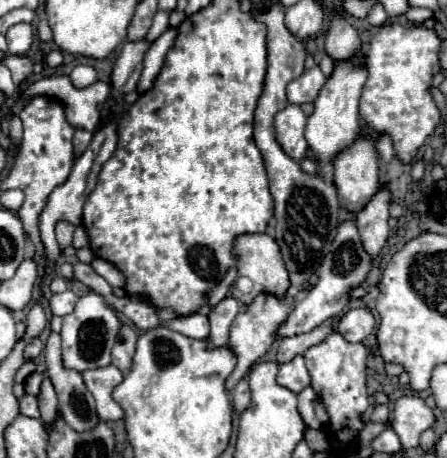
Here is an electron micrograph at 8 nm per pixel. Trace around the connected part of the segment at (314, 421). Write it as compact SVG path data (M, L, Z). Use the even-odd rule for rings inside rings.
M305 387L299 393L299 415L311 429L323 429L323 425L327 423L325 409L321 407L321 403L317 403L317 395L313 395L311 387Z

